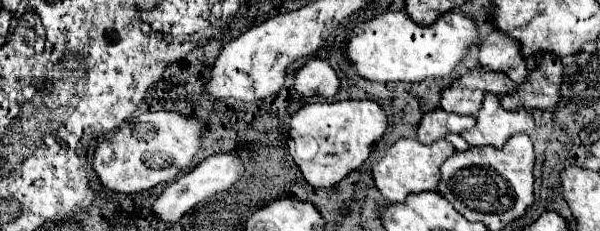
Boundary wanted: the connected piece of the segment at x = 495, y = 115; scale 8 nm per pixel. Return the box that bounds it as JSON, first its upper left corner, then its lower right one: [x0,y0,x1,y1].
[461,94,535,146]

